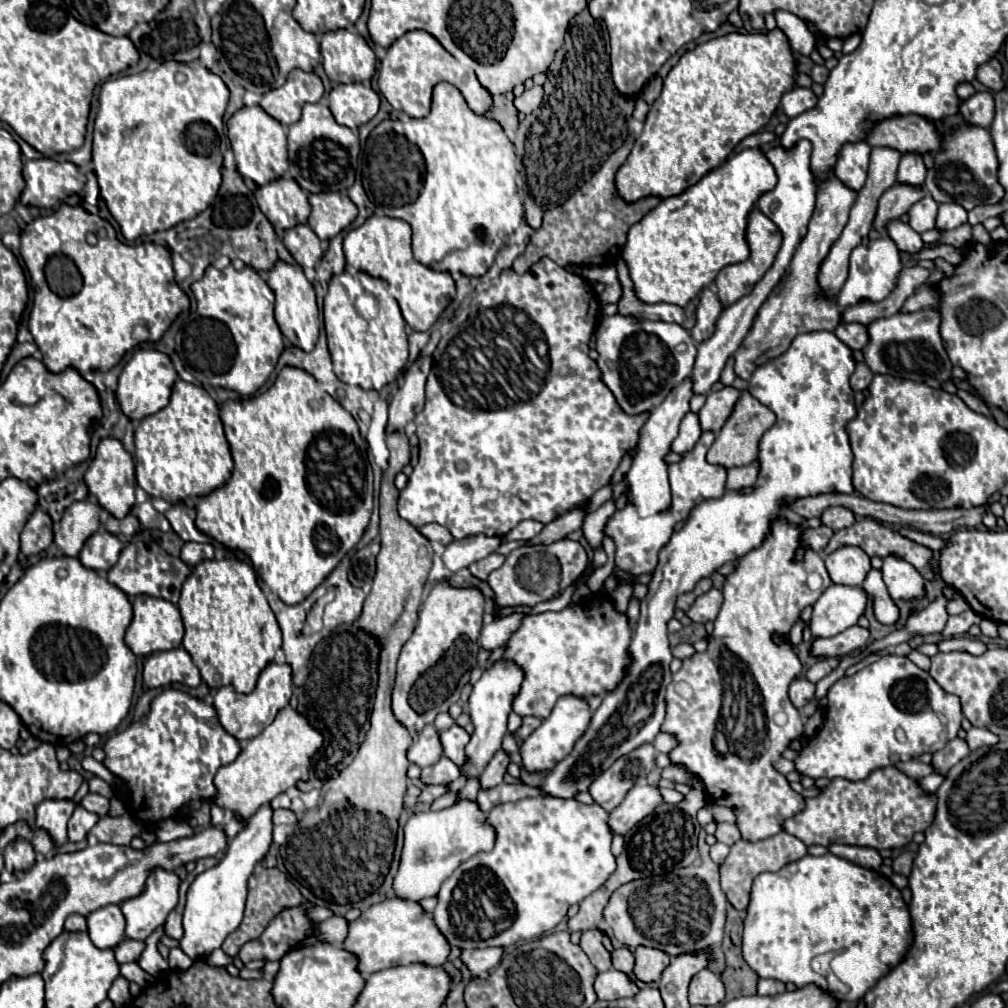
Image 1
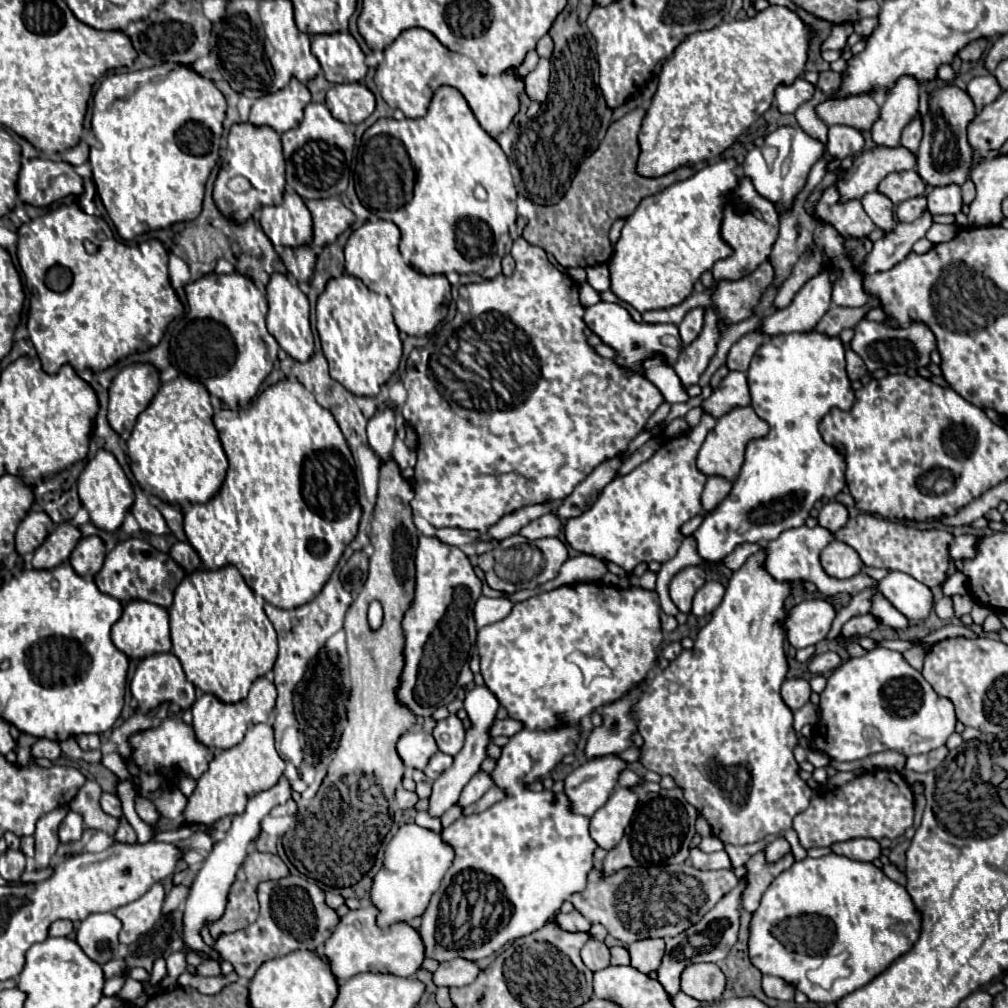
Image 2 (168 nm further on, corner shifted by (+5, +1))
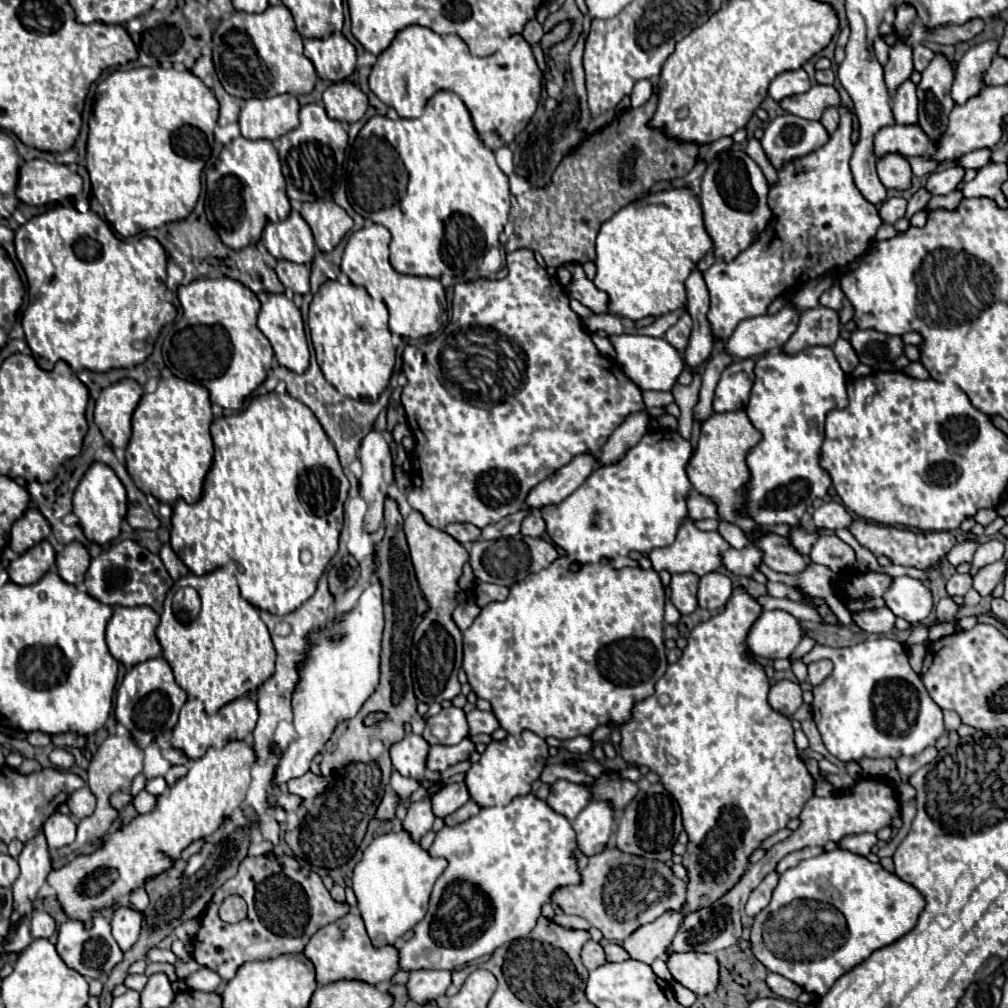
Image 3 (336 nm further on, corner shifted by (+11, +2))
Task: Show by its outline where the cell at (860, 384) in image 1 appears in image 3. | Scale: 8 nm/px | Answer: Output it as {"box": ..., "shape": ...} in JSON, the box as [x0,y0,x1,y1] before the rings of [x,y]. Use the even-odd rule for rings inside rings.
{"box":[833,338,859,372],"shape":[[[837,338],[837,342],[833,344],[833,352],[835,352],[843,372],[853,372],[853,368],[859,364],[859,358],[857,358],[853,346],[845,338]]]}

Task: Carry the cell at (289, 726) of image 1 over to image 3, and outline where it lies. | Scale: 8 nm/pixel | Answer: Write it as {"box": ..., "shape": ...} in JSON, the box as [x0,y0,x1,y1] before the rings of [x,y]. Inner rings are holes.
{"box":[47,742,255,924],"shape":[[[229,742],[225,748],[217,750],[217,748],[209,748],[207,754],[199,760],[193,762],[193,766],[189,768],[189,772],[179,778],[173,786],[169,786],[163,794],[157,796],[155,808],[147,814],[137,814],[131,822],[121,824],[117,830],[111,830],[97,846],[95,852],[91,854],[79,854],[75,856],[71,862],[67,862],[61,870],[51,870],[47,876],[47,884],[57,892],[57,902],[61,904],[63,914],[69,920],[83,920],[83,924],[91,924],[91,916],[95,916],[95,912],[103,910],[103,908],[115,908],[117,902],[127,900],[127,896],[135,890],[145,886],[147,882],[155,880],[159,874],[167,872],[173,868],[175,860],[181,858],[181,852],[195,840],[205,838],[209,834],[213,834],[225,818],[231,816],[231,812],[235,808],[241,806],[241,802],[245,800],[249,782],[251,782],[251,766],[255,764],[255,752],[249,744],[245,742]],[[97,868],[115,868],[119,872],[119,880],[111,884],[111,888],[107,888],[103,894],[99,894],[97,898],[91,896],[83,896],[79,890],[79,884],[83,882],[83,876],[91,874]]]}

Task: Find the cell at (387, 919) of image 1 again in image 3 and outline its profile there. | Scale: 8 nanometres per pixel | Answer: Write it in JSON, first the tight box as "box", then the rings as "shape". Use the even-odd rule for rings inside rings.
{"box":[303,914,399,984],"shape":[[[347,914],[333,924],[327,924],[309,940],[303,950],[305,958],[315,966],[317,984],[331,984],[337,980],[361,980],[367,984],[379,984],[391,980],[391,976],[399,970],[399,952],[395,946],[373,948],[371,940],[365,932],[365,924],[359,914]]]}

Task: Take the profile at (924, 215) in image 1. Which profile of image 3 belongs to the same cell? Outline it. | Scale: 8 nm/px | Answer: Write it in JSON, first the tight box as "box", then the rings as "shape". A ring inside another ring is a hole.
{"box":[879,198,907,224],"shape":[[[887,198],[879,208],[879,216],[883,222],[895,224],[899,218],[905,216],[905,208],[907,208],[905,198]]]}

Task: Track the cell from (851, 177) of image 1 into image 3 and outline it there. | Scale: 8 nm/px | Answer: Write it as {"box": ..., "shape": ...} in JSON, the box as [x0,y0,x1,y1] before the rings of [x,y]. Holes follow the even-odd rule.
{"box":[821,108,839,134],"shape":[[[825,108],[823,110],[823,116],[821,116],[821,124],[831,134],[837,128],[837,124],[839,124],[839,112],[837,112],[837,108]]]}

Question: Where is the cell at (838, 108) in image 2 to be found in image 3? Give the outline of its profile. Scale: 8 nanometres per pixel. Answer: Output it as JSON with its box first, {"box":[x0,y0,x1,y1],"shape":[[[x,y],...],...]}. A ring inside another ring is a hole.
{"box":[779,84,841,120],"shape":[[[815,84],[803,94],[787,96],[787,100],[781,100],[779,106],[789,114],[795,114],[807,120],[819,120],[827,106],[839,106],[839,102],[841,98],[833,86]]]}

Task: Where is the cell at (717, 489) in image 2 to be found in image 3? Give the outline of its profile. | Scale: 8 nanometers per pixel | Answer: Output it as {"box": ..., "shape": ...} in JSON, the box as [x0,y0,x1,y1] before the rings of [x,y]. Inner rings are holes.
{"box":[687,494,717,520],"shape":[[[691,494],[687,500],[687,512],[691,520],[705,520],[705,518],[717,518],[717,508],[715,504],[701,496],[701,494]]]}

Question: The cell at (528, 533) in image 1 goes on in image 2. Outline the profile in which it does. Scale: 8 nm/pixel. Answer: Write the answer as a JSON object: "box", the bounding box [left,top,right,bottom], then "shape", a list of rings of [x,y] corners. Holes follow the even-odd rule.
{"box":[519,513,561,541],"shape":[[[545,513],[545,517],[539,517],[531,521],[529,525],[525,525],[519,531],[519,535],[533,541],[533,539],[543,539],[543,537],[557,537],[559,529],[561,529],[561,521],[553,513]]]}

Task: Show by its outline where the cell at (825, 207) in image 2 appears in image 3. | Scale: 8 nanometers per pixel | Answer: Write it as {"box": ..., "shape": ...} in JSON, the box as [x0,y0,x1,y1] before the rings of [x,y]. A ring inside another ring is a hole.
{"box":[703,104,883,340],"shape":[[[843,104],[837,110],[841,120],[829,142],[777,170],[777,182],[769,186],[767,198],[773,218],[759,234],[759,240],[735,260],[717,260],[703,272],[711,294],[707,320],[715,338],[727,340],[741,320],[767,314],[769,304],[777,296],[793,292],[799,284],[829,272],[839,274],[875,240],[883,222],[877,208],[855,188],[849,170],[853,154],[853,114]]]}

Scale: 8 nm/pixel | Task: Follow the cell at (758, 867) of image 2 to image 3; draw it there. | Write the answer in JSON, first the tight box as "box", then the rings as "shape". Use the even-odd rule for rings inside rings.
{"box":[745,872,779,916],"shape":[[[777,872],[767,874],[765,880],[751,892],[749,902],[747,902],[747,906],[745,906],[745,914],[747,914],[747,916],[757,916],[757,914],[769,904],[771,894],[773,894],[773,890],[775,890],[775,886],[777,886],[777,878],[779,878]]]}

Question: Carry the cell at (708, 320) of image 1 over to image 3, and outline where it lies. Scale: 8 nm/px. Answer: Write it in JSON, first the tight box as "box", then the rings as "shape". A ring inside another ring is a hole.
{"box":[665,314,693,352],"shape":[[[683,314],[677,324],[673,324],[667,332],[665,332],[665,340],[677,348],[679,352],[683,352],[687,348],[687,340],[689,340],[689,334],[691,334],[691,328],[693,328],[693,320],[689,314]]]}

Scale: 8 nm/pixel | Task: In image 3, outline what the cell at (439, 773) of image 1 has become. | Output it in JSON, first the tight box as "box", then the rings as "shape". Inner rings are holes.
{"box":[427,738,475,772],"shape":[[[463,738],[459,744],[455,746],[443,746],[443,744],[435,744],[429,750],[429,758],[427,758],[427,768],[433,772],[441,772],[457,762],[469,760],[471,752],[475,752],[475,744],[469,738]]]}

